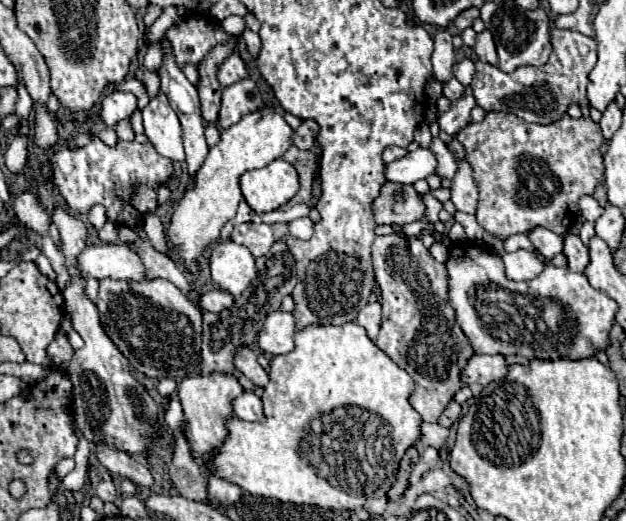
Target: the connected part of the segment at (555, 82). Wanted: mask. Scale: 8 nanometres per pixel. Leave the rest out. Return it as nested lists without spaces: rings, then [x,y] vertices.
[[[551,30],[551,56],[543,66],[523,66],[511,74],[501,72],[497,66],[475,60],[476,74],[473,76],[471,88],[477,104],[485,112],[513,112],[525,122],[551,124],[557,122],[569,104],[579,104],[585,108],[589,102],[585,98],[585,88],[589,82],[589,72],[597,64],[597,42],[585,34],[571,30]]]

